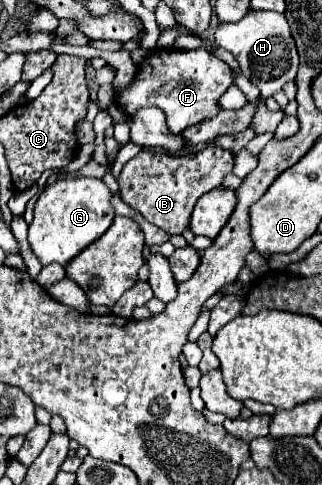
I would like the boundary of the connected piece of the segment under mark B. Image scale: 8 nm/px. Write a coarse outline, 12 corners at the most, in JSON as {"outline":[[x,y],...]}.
{"outline":[[140,152],[118,176],[120,196],[174,236],[202,194],[234,170],[234,154]]}

